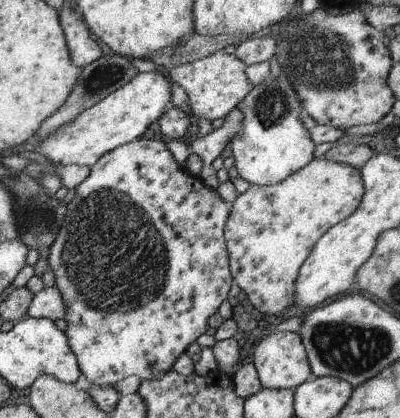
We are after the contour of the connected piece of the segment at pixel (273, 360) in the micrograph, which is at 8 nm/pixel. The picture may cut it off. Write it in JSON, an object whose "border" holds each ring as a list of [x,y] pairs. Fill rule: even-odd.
{"border":[[[272,332],[259,338],[252,351],[252,361],[262,388],[294,390],[312,377],[302,340],[295,332]]]}

